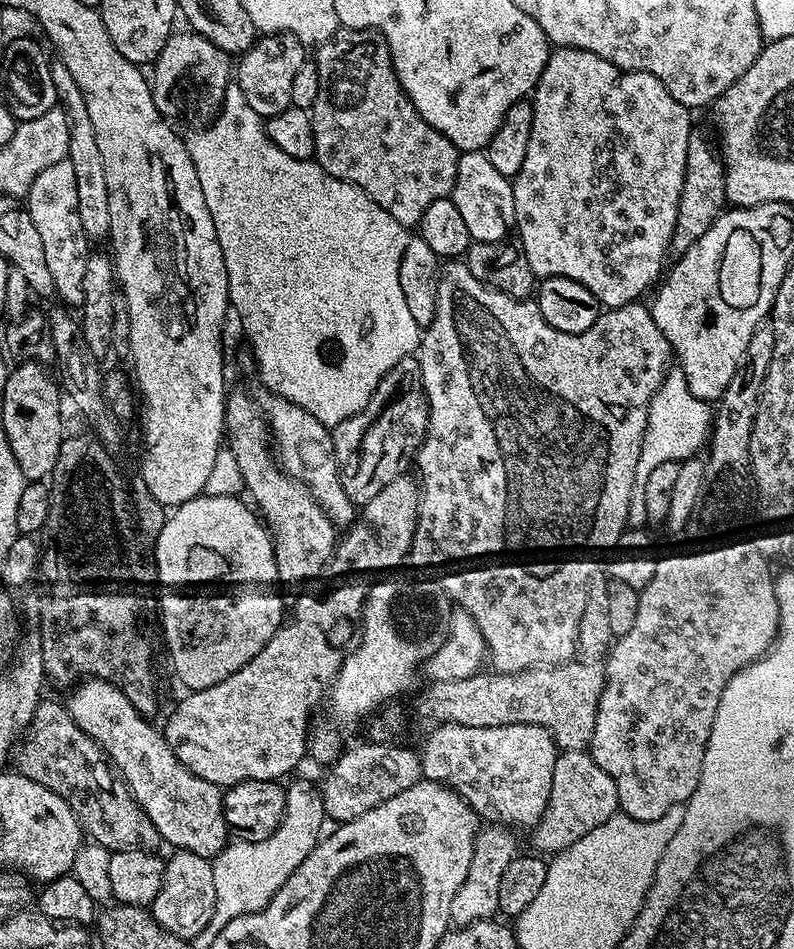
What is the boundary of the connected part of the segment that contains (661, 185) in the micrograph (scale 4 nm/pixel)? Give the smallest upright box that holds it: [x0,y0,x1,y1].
[512,48,694,309]

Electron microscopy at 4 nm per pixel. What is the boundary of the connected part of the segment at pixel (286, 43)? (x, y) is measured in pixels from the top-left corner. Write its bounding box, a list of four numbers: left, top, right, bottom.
[234,32,306,118]

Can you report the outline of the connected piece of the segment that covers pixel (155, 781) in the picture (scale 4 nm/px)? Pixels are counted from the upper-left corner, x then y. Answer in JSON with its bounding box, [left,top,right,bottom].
[66,679,230,857]

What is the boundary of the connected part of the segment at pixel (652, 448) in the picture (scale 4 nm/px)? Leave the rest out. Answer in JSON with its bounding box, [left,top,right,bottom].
[637,366,714,474]

